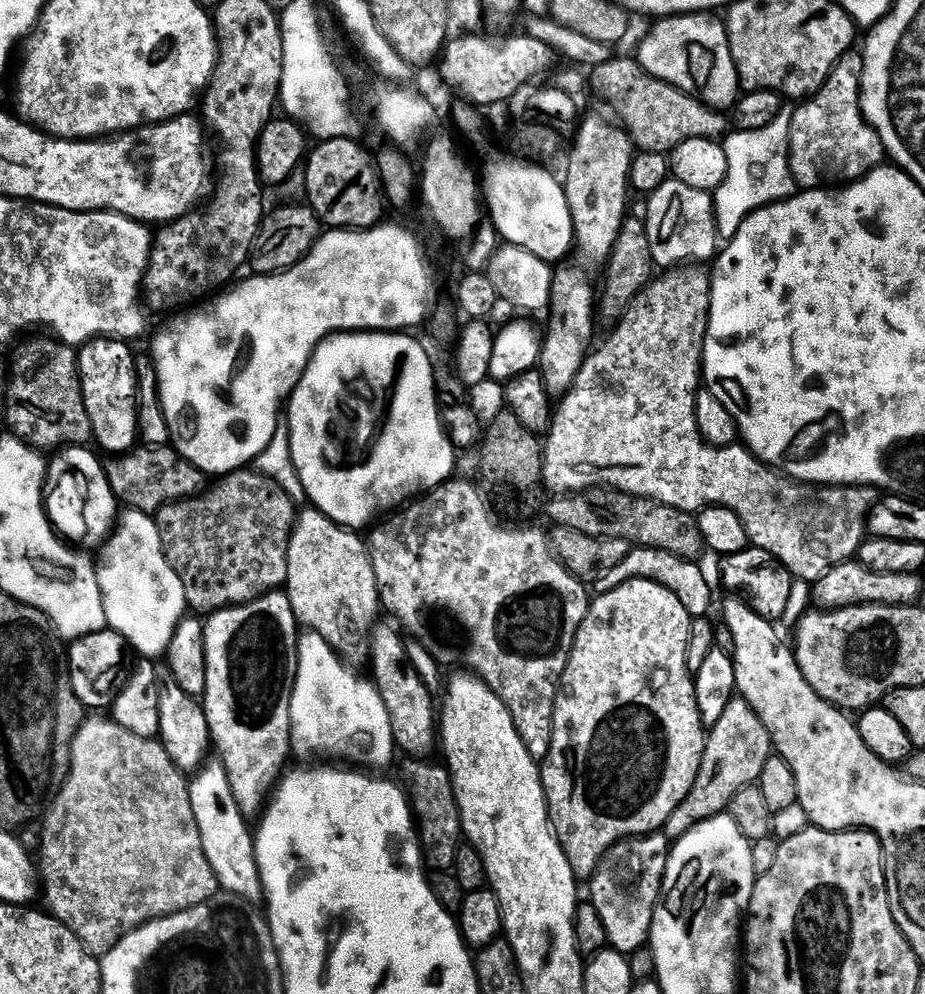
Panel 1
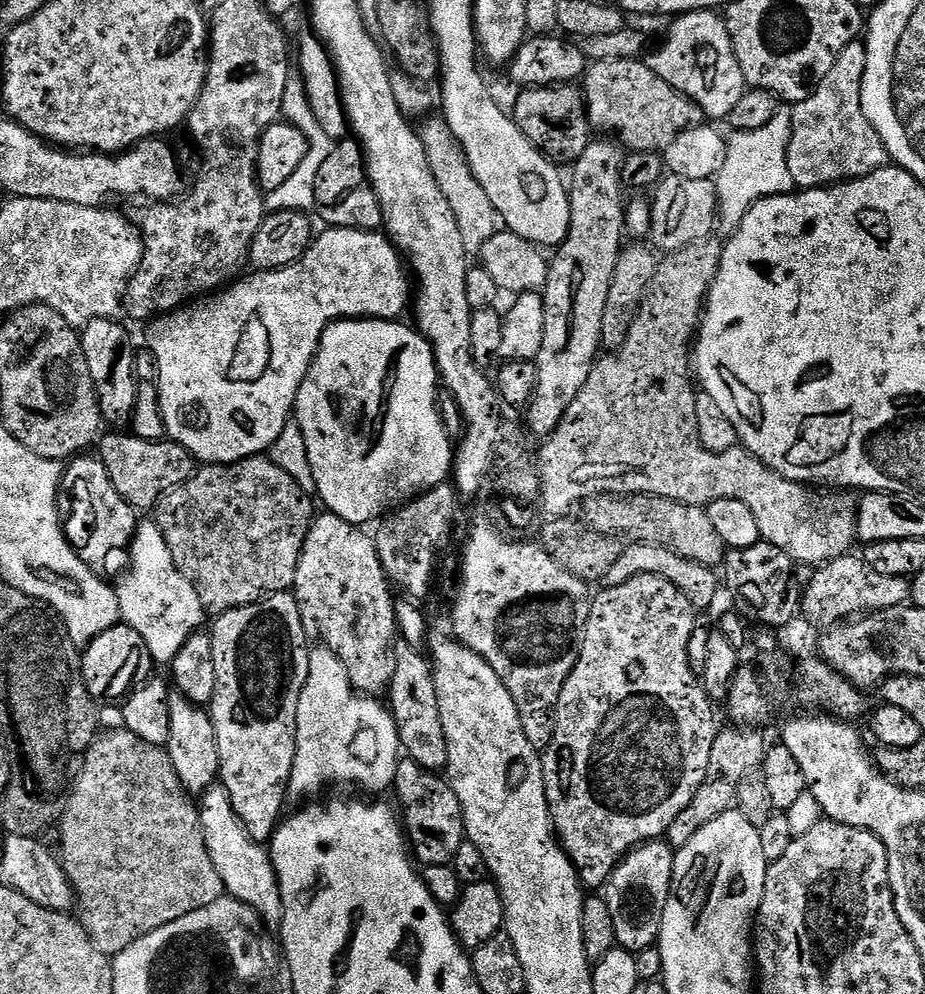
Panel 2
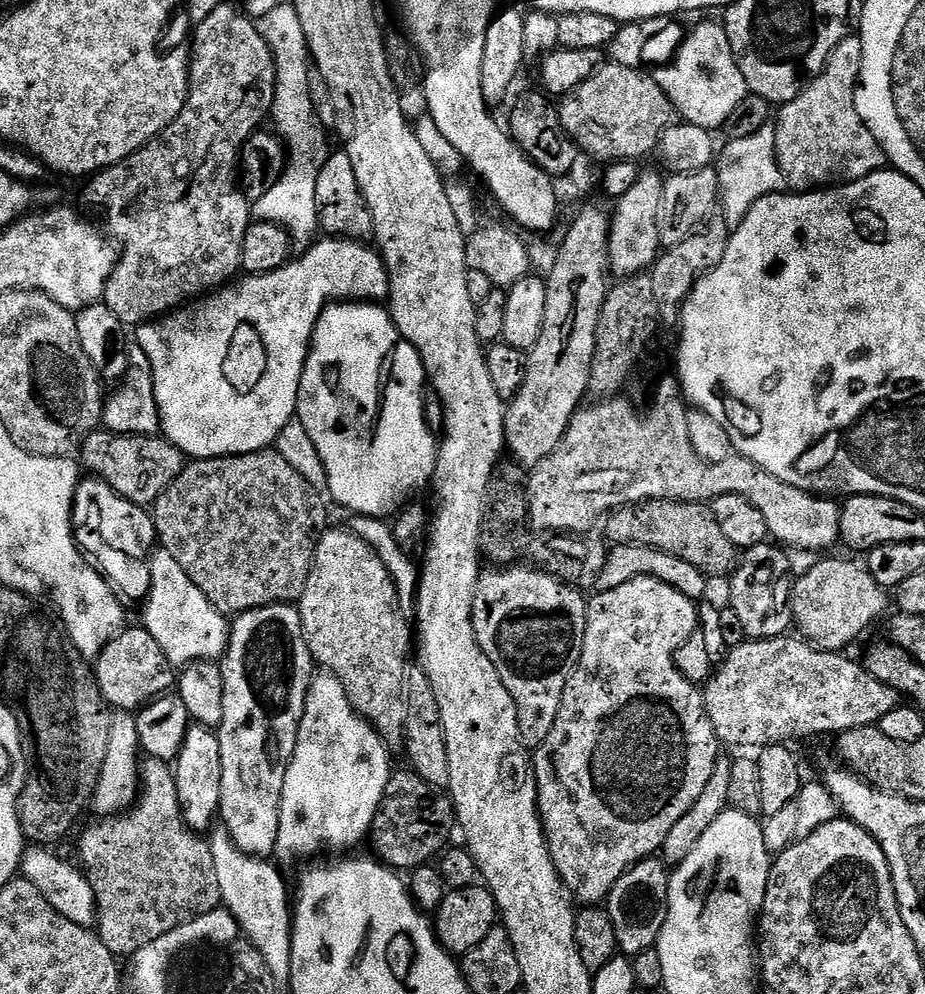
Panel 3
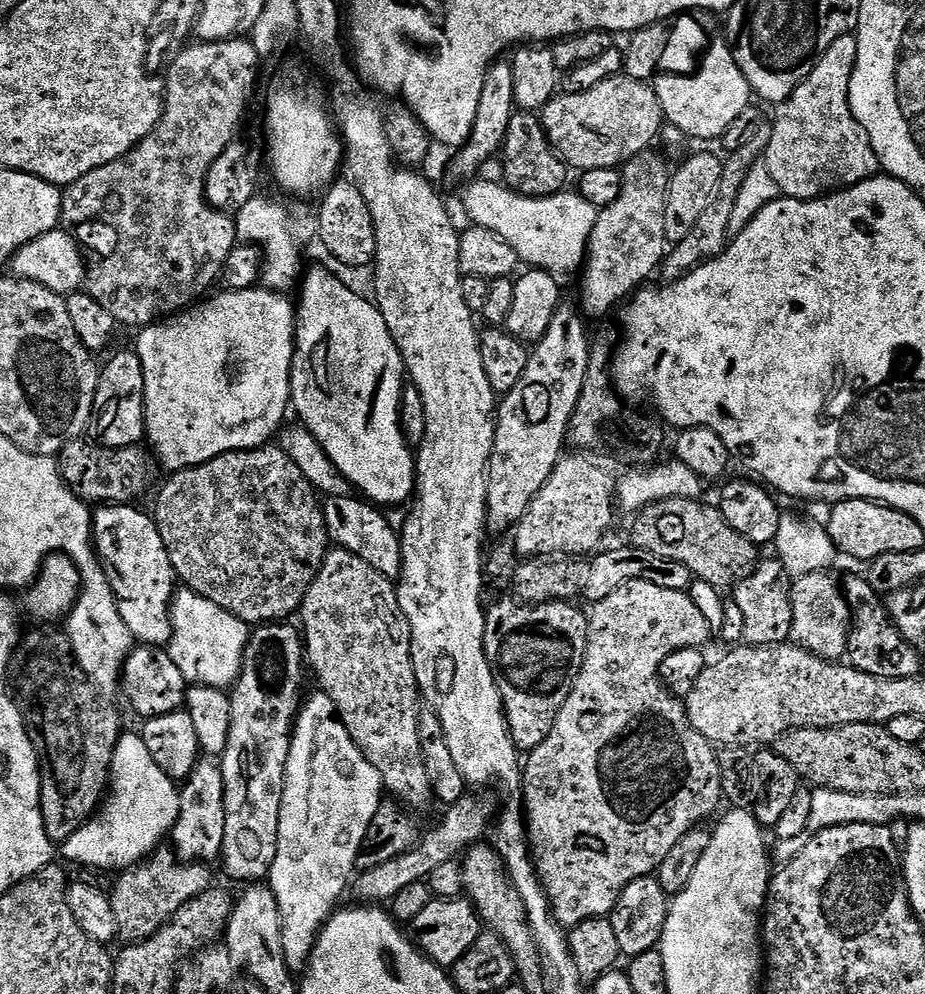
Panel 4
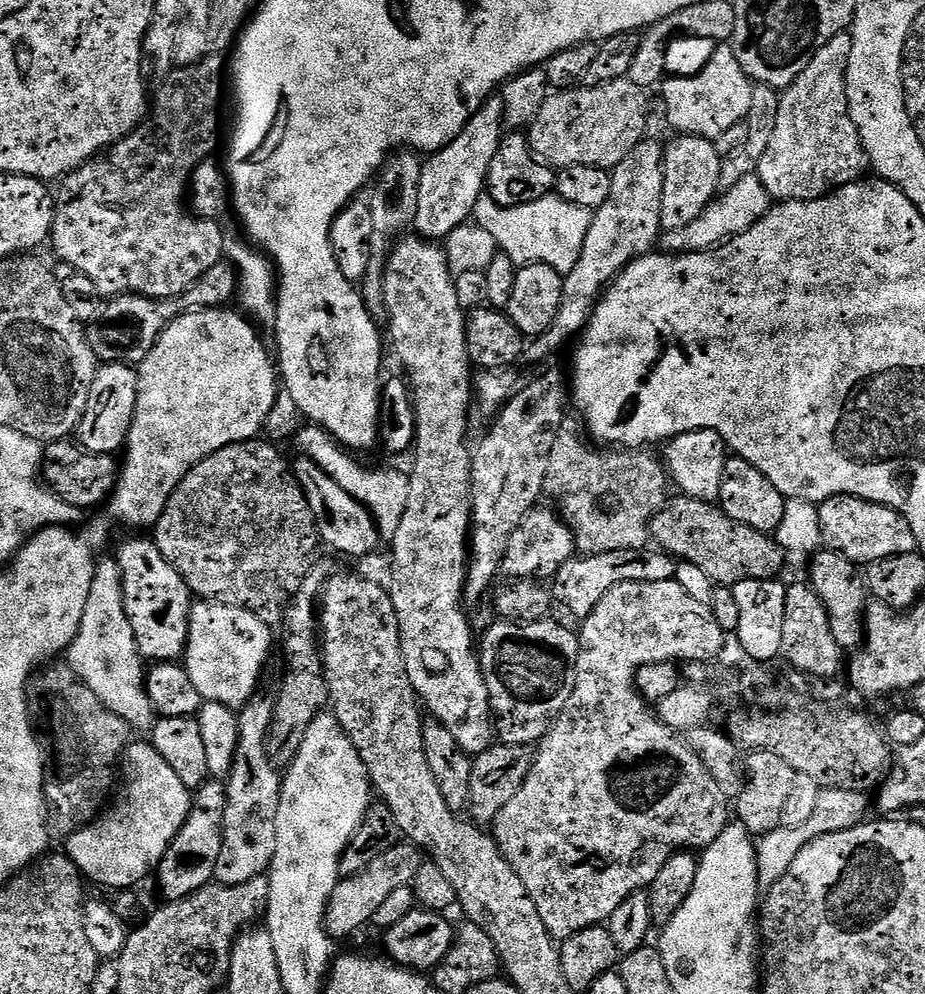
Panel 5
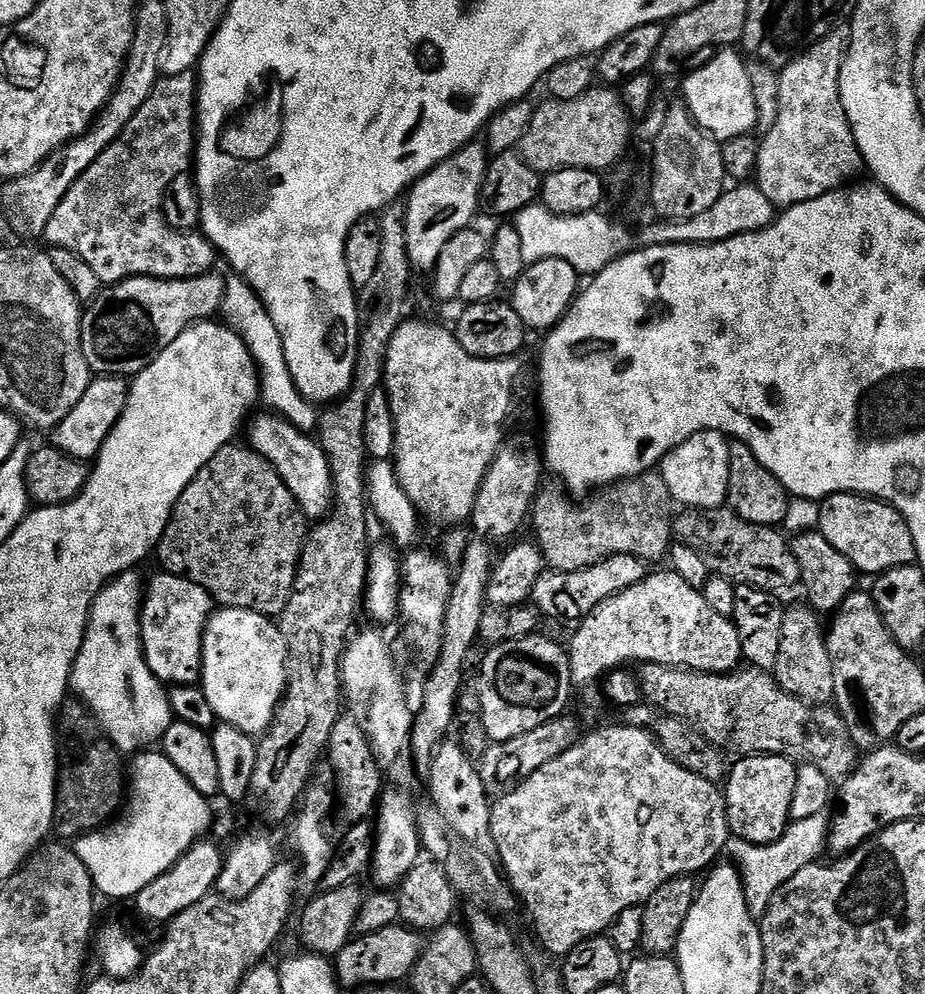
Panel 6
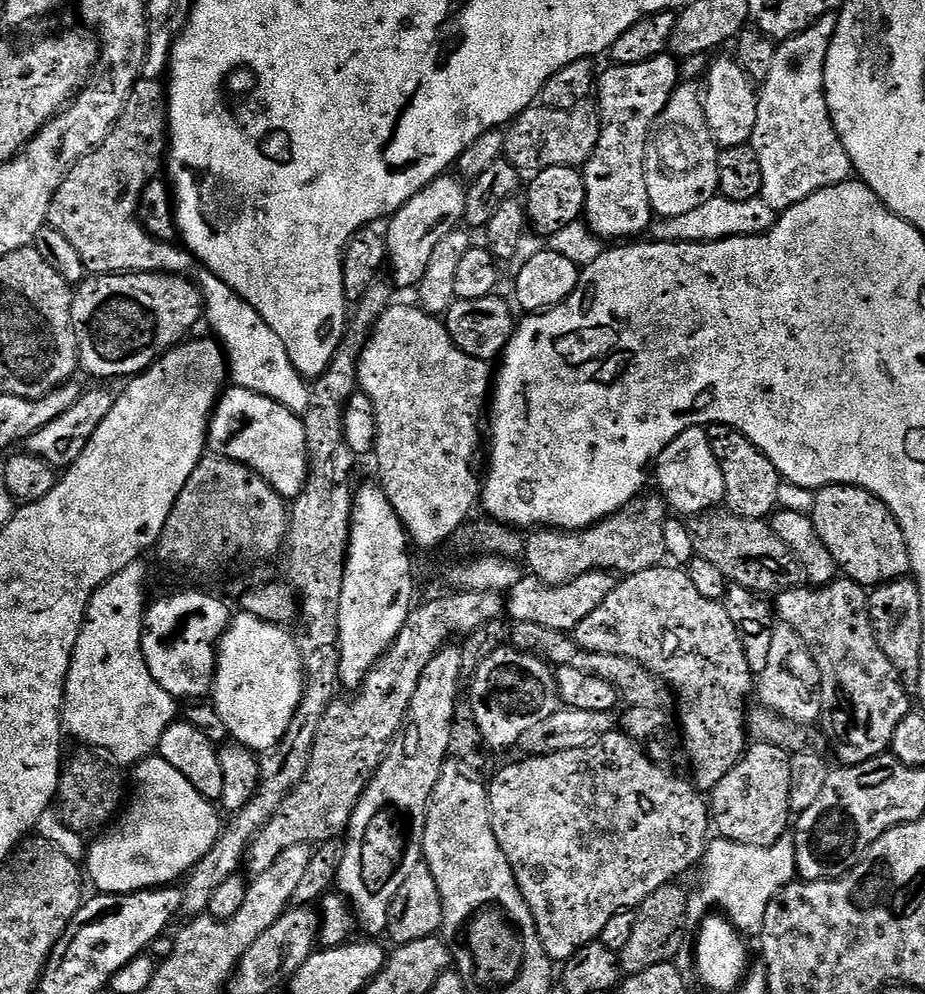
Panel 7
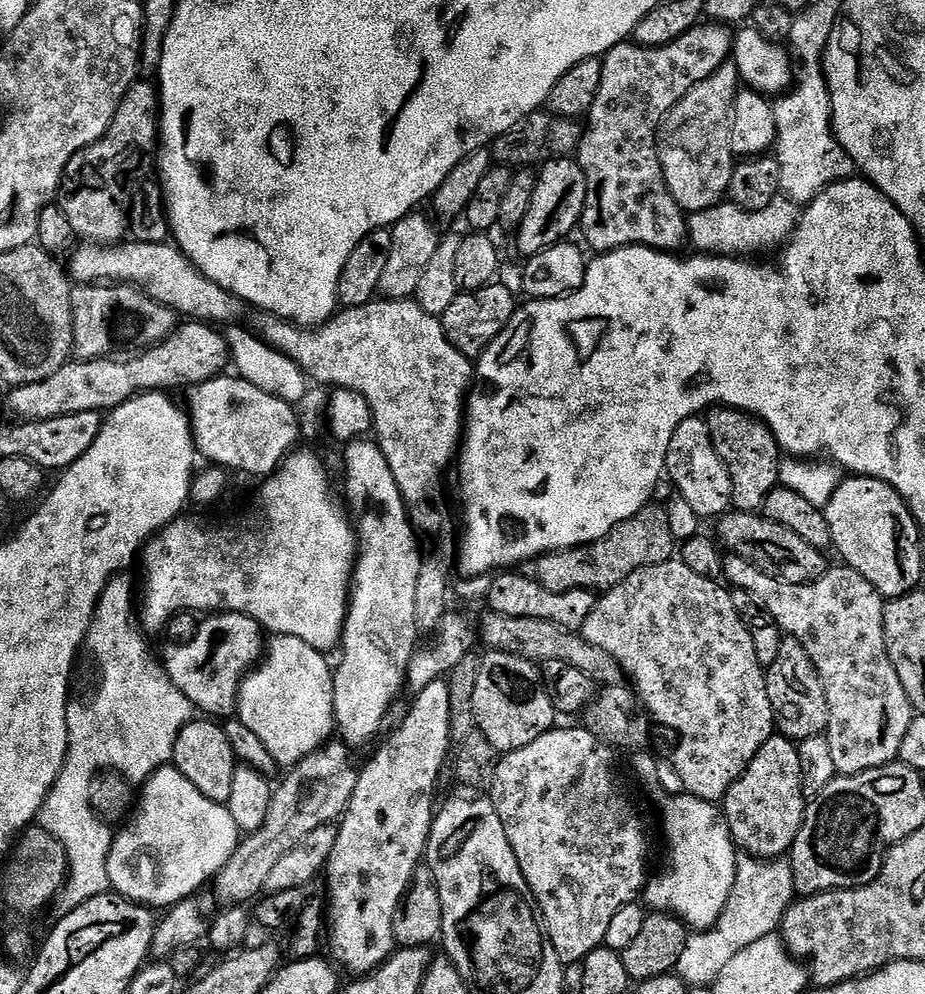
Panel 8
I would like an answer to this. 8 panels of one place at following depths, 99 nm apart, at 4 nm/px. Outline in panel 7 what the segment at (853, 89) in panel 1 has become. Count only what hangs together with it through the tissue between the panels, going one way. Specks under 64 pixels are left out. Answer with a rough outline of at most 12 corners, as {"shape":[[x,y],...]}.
{"shape":[[840,19],[783,41],[750,146],[780,214],[849,179],[828,105]]}

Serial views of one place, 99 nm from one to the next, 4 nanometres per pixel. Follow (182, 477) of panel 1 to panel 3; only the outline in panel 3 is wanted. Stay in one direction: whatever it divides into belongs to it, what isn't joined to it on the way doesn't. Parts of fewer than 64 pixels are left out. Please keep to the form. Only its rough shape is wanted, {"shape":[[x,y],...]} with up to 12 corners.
{"shape":[[91,432],[85,473],[151,506],[186,457],[160,436]]}

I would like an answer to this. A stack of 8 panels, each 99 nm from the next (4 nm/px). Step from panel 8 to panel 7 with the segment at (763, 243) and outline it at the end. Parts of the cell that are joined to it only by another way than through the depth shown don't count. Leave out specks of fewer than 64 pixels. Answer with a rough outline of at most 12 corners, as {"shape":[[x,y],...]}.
{"shape":[[722,194],[653,223],[656,242],[712,244],[772,229],[762,198]]}

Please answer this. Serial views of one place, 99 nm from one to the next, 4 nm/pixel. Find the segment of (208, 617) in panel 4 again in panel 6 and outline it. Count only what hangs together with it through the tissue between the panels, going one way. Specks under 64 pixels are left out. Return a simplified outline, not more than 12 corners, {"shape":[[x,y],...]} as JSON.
{"shape":[[221,607],[200,684],[217,721],[267,732],[288,647],[261,612]]}

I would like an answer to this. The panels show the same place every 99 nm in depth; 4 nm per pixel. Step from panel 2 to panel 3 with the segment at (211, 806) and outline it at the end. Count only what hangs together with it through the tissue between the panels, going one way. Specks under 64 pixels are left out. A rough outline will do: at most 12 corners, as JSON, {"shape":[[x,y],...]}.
{"shape":[[211,833],[223,907],[270,971],[292,970],[275,863]]}

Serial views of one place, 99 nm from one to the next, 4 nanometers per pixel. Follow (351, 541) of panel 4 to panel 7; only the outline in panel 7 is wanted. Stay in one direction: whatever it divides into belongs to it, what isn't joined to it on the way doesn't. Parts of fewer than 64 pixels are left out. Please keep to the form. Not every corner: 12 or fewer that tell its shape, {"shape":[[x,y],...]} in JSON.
{"shape":[[229,387],[209,425],[215,455],[247,464],[280,496],[306,487],[304,419]]}

